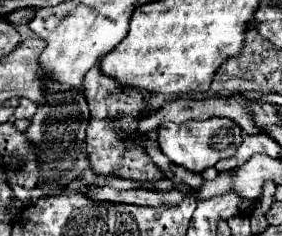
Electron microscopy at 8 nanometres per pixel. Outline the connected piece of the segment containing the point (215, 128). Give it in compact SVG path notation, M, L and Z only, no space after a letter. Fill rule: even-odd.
M212 117L206 121L186 121L182 125L160 125L158 127L158 143L160 149L170 161L182 165L194 173L202 173L206 167L214 167L220 159L228 159L236 153L238 145L242 143L242 129L222 117Z

